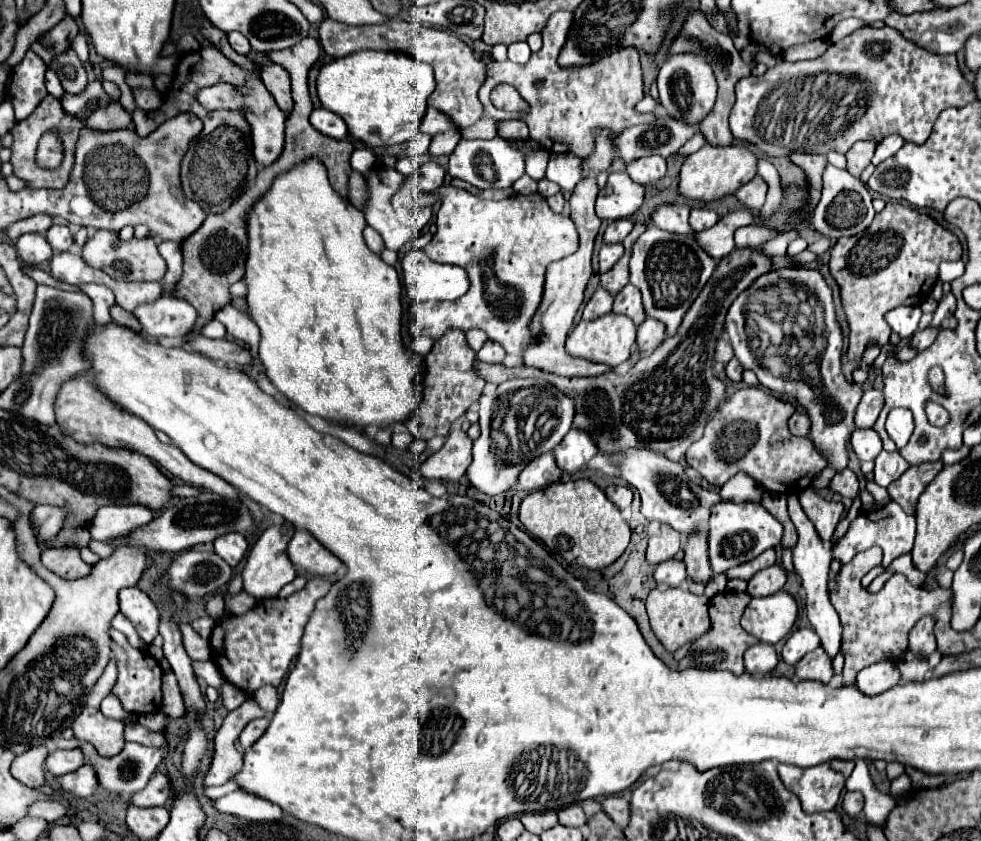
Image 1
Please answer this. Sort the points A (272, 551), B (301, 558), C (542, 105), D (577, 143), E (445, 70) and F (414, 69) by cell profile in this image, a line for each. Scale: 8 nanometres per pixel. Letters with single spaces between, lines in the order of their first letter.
A
B
C D
E
F

